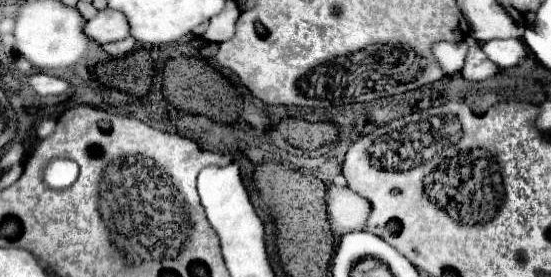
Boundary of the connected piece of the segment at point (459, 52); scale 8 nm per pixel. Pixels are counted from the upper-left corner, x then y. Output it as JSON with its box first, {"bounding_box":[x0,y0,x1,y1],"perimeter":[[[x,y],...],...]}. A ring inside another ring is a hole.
{"bounding_box":[434,41,468,75],"perimeter":[[[460,41],[460,43],[438,43],[434,47],[434,55],[436,55],[440,67],[448,75],[454,75],[462,69],[464,59],[466,59],[466,51],[468,51],[468,45],[464,41]]]}

